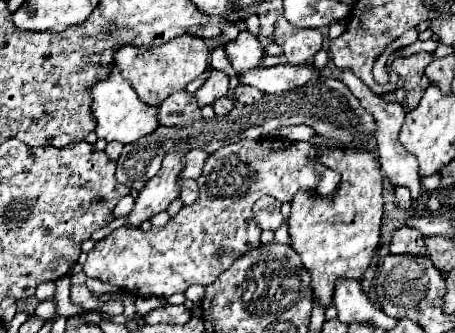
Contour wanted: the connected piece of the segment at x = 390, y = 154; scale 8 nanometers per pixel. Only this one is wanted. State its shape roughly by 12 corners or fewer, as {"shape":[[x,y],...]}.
{"shape":[[354,72],[340,78],[376,118],[380,168],[418,200],[418,162],[398,142],[406,108],[384,102]]}

